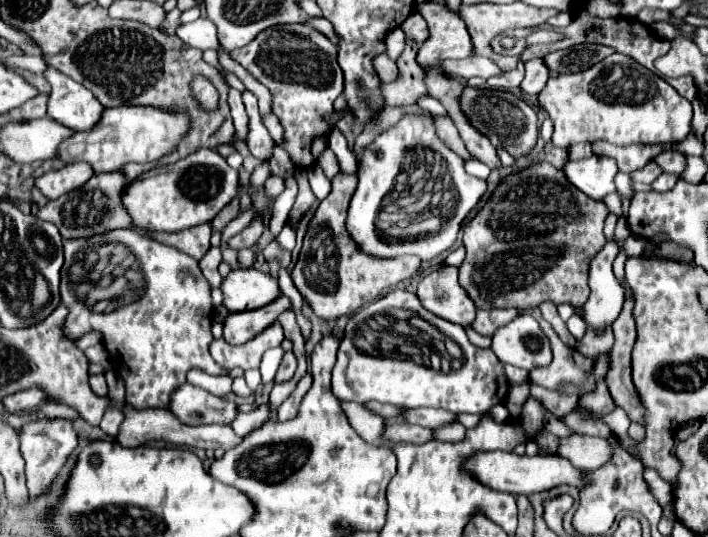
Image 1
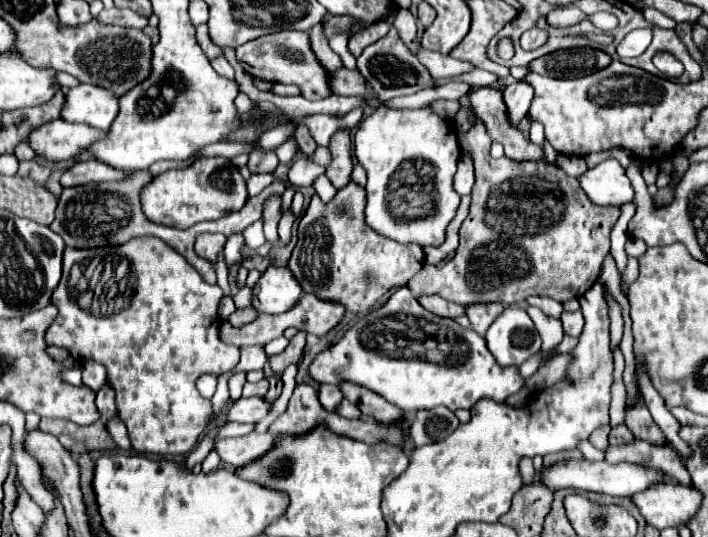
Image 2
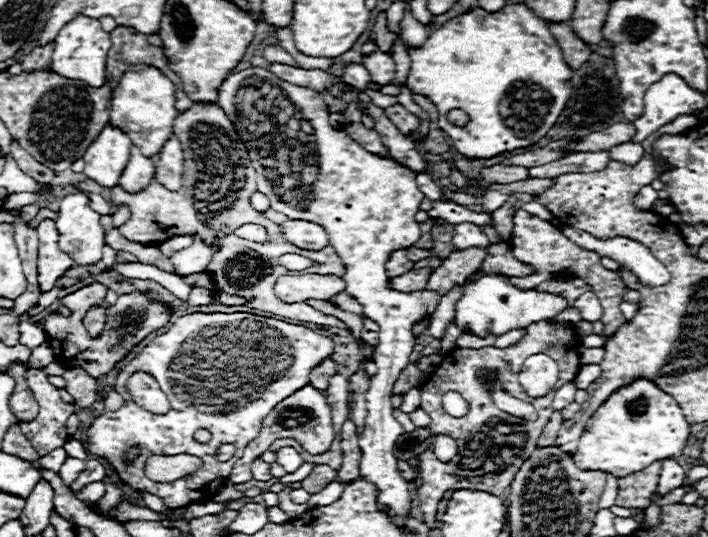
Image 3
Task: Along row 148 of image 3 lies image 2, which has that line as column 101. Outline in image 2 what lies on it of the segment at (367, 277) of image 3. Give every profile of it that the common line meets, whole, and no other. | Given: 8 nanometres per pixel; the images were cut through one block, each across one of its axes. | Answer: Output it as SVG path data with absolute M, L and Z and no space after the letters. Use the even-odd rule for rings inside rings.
M132 238L122 246L88 250L82 256L78 248L66 248L64 274L52 292L58 316L46 330L46 344L66 348L76 362L94 360L106 368L106 382L116 392L118 414L128 428L134 452L184 454L194 448L210 416L210 400L198 394L196 380L202 374L230 372L240 358L240 350L224 344L218 336L220 298L220 286L202 282L198 272L160 238Z

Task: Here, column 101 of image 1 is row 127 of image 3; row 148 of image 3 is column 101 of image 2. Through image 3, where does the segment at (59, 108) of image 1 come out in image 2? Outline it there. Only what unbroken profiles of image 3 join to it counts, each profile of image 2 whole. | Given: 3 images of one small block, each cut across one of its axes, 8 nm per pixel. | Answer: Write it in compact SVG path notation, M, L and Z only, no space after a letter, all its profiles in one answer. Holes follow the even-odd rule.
M80 84L76 88L62 88L66 94L66 106L62 118L68 122L82 122L98 130L110 130L118 116L118 96L102 86Z

